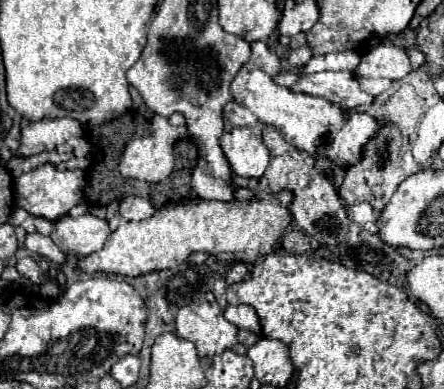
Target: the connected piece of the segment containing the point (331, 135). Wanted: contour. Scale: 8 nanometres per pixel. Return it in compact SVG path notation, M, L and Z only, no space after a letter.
M239 71L231 83L231 97L235 103L247 107L263 125L275 127L287 143L307 151L315 159L315 169L321 175L333 175L333 165L349 169L359 163L363 147L383 127L377 119L367 113L347 113L339 105L333 105L321 97L295 93L287 87L277 85L263 71Z

